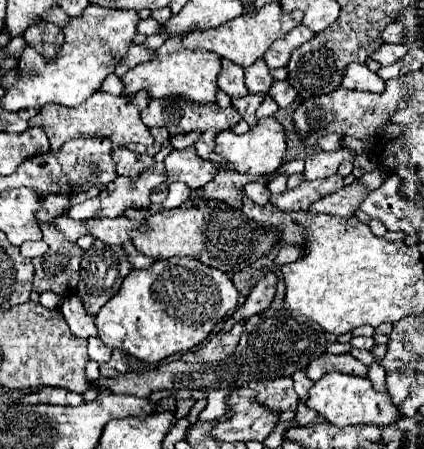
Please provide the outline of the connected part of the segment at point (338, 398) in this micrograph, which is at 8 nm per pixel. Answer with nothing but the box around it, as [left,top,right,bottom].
[305,372,401,426]

